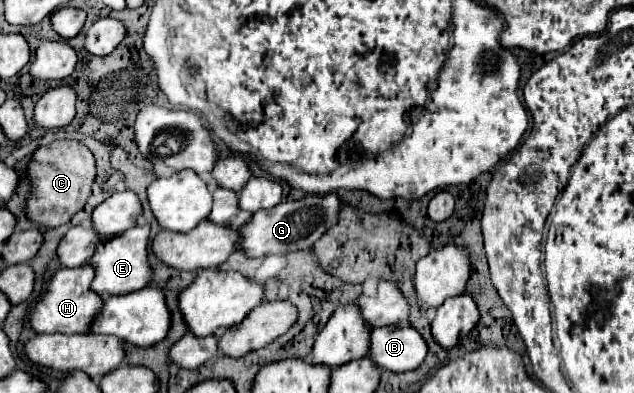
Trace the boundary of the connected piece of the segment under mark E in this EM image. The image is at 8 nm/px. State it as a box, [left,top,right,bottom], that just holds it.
[90,225,150,295]

